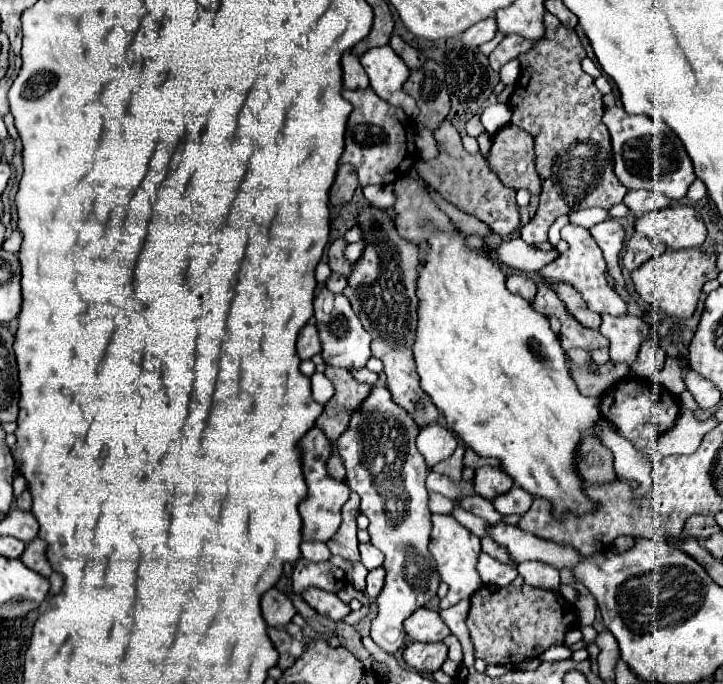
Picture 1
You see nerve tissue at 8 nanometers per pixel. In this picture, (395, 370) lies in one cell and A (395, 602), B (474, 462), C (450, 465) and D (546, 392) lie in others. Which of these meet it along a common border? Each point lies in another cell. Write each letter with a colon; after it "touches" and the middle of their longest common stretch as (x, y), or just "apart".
A: touches (402, 408)
B: apart
C: apart
D: touches (413, 353)

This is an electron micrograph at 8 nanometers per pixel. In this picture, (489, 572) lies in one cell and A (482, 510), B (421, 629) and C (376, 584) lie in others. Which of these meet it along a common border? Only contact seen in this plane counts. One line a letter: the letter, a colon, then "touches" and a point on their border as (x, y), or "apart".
A: apart
B: apart
C: apart

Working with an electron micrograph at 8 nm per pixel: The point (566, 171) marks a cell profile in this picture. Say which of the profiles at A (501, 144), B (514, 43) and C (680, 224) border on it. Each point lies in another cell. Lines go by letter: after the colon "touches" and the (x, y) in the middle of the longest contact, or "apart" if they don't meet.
A: touches (534, 151)
B: touches (527, 51)
C: apart

